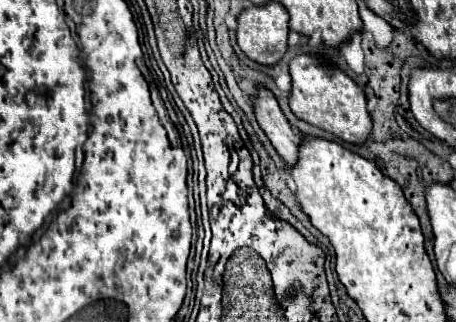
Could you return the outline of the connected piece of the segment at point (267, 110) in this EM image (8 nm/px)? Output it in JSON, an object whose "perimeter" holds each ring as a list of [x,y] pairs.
{"perimeter":[[[260,86],[260,90],[256,90],[252,106],[260,128],[266,132],[276,152],[288,160],[288,166],[292,166],[296,162],[296,148],[300,144],[300,136],[288,124],[274,94],[270,90],[264,90],[264,86]]]}

